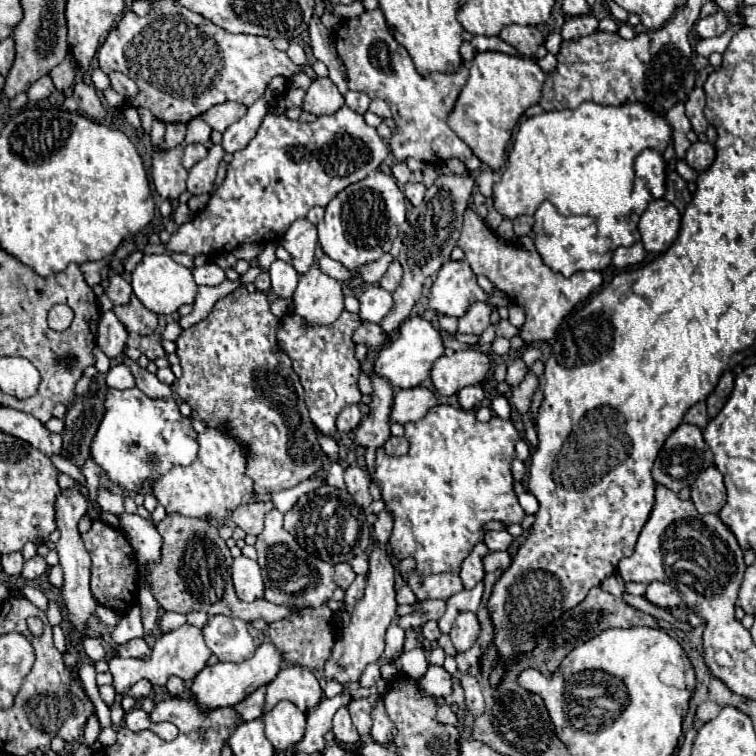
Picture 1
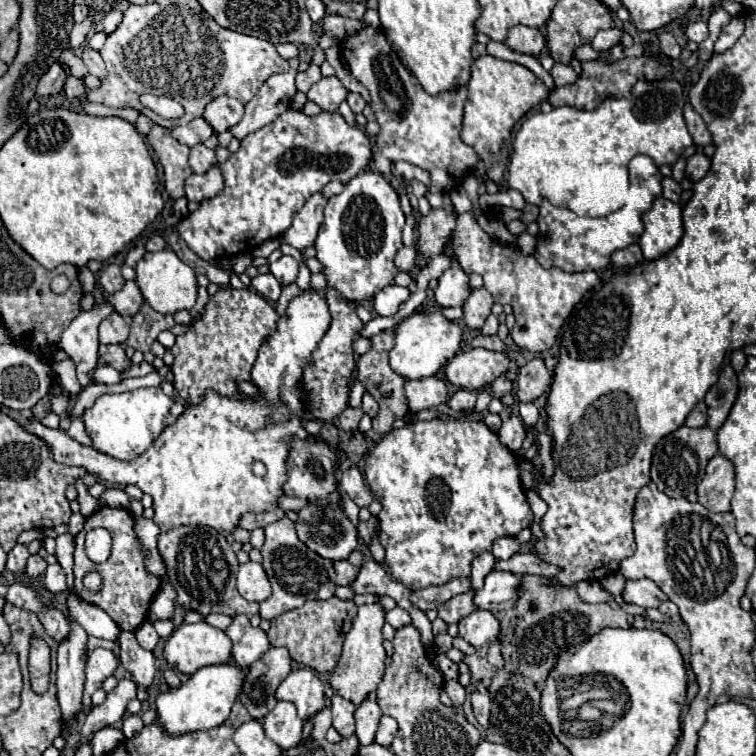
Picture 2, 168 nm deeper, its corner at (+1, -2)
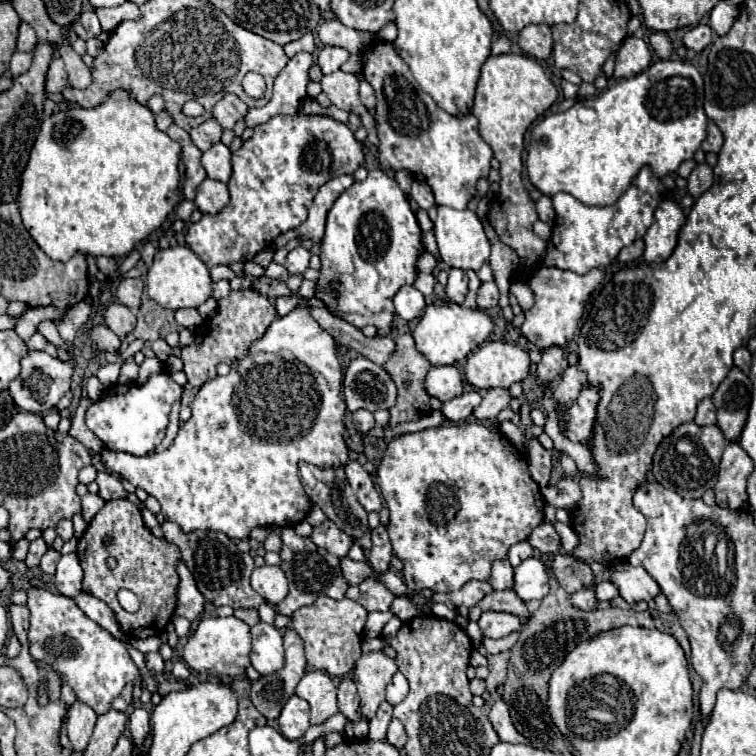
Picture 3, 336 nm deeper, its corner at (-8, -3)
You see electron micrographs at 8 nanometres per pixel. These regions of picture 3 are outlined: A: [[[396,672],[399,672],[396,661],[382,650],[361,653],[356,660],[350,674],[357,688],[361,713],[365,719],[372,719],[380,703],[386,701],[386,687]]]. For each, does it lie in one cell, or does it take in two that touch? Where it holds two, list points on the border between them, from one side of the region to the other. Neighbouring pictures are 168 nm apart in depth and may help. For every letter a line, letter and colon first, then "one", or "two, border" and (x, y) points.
A: one

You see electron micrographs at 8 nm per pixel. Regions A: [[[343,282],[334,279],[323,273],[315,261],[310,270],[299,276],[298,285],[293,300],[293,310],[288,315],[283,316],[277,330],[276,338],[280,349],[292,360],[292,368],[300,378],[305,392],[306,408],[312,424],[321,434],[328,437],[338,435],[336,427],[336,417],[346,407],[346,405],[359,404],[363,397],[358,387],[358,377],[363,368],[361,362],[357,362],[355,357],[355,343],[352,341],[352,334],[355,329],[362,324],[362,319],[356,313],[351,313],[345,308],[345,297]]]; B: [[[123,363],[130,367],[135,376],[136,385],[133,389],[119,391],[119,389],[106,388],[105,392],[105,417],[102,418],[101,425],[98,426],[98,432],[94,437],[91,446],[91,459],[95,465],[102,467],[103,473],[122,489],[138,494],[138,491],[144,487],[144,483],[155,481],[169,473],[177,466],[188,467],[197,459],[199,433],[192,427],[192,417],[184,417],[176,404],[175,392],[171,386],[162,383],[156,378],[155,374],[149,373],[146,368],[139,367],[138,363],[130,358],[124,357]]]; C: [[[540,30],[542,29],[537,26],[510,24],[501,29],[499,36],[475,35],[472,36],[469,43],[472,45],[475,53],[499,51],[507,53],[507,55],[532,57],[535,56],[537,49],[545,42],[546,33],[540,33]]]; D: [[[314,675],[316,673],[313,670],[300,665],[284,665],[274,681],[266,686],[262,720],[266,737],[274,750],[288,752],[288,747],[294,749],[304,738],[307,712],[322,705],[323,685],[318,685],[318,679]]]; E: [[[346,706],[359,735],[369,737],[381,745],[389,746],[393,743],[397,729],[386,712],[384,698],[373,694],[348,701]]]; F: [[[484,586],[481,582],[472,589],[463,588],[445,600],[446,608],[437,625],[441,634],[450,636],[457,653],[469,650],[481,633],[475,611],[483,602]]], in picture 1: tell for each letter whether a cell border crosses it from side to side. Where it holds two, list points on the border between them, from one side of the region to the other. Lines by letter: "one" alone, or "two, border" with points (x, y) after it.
A: two, border (344, 307), (332, 322), (322, 324), (308, 323), (296, 312), (292, 311)
B: two, border (135, 387), (139, 388), (151, 399), (175, 398)
C: two, border (498, 36), (510, 45), (521, 55)
D: two, border (263, 714), (283, 699), (290, 700), (306, 714)
E: two, border (380, 697), (371, 705), (369, 737)
F: two, border (474, 613), (471, 611), (460, 612), (455, 617), (447, 633)

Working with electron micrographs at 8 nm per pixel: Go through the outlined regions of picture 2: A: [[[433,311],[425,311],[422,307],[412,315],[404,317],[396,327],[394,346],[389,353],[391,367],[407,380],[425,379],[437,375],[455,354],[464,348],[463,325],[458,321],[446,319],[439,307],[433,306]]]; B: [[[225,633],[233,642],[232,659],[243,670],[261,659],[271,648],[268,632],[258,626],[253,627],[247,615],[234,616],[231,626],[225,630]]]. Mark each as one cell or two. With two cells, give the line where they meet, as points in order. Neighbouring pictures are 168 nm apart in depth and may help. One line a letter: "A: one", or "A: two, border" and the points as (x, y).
A: one
B: one

